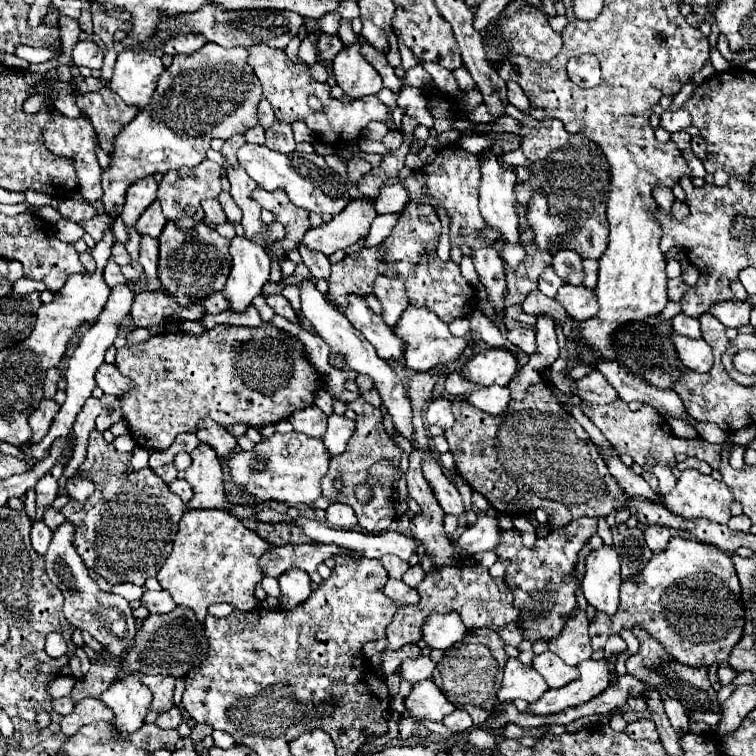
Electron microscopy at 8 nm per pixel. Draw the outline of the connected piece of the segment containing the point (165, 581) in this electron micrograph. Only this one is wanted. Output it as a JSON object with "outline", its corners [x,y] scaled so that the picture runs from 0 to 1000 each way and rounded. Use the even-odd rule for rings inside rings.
{"outline":[[[246,676],[238,687],[230,726],[206,766],[228,787],[233,800],[251,803],[265,821],[270,821],[272,806],[283,798],[307,798],[315,808],[331,808],[339,803],[339,771],[349,763],[341,739],[354,726],[357,721],[339,702],[325,700],[302,676]]]}

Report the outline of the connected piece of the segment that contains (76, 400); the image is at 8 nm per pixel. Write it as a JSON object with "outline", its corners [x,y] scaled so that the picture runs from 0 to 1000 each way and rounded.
{"outline":[[[175,374],[153,377],[153,380],[146,385],[143,401],[140,401],[140,406],[135,409],[130,425],[127,425],[124,430],[119,430],[119,435],[116,435],[114,443],[108,446],[103,462],[101,462],[101,464],[95,467],[95,472],[93,472],[93,480],[90,480],[90,488],[87,488],[87,504],[90,504],[90,512],[87,512],[87,530],[85,530],[85,536],[79,538],[79,544],[74,546],[74,552],[71,552],[71,557],[69,557],[69,565],[66,565],[63,575],[61,575],[56,583],[32,591],[32,597],[34,597],[42,607],[50,607],[50,610],[58,607],[58,604],[63,602],[63,597],[66,597],[69,583],[93,573],[93,567],[95,567],[95,562],[98,562],[98,557],[101,557],[103,544],[108,541],[111,530],[122,522],[122,517],[124,517],[124,512],[127,512],[124,496],[127,496],[127,488],[138,480],[138,467],[140,467],[140,462],[151,454],[151,448],[156,446],[156,435],[159,435],[161,425],[172,417],[172,406],[175,406],[175,401],[177,401],[180,388],[183,388],[183,385],[177,382]]]}

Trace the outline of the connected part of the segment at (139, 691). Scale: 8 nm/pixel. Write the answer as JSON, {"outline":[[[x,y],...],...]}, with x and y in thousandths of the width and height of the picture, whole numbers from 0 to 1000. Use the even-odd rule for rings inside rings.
{"outline":[[[172,890],[164,898],[153,898],[132,922],[151,940],[151,962],[164,972],[183,967],[198,938],[201,917],[185,898],[188,890]]]}

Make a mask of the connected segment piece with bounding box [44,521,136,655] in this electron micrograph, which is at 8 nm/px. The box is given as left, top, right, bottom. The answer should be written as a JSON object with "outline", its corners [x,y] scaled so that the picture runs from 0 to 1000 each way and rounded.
{"outline":[[[82,692],[66,716],[66,724],[58,734],[58,753],[69,771],[79,776],[85,787],[85,816],[103,832],[114,832],[124,845],[130,845],[148,866],[164,864],[175,851],[180,840],[180,827],[175,816],[175,806],[169,795],[159,787],[140,784],[130,776],[130,771],[119,763],[116,750],[111,747],[108,737],[101,731],[98,724],[98,708],[101,708],[101,694],[95,692]]]}

